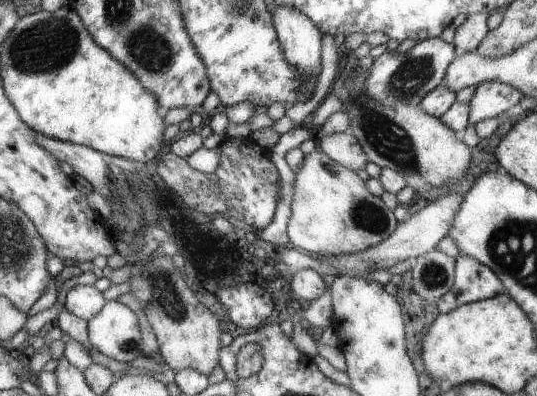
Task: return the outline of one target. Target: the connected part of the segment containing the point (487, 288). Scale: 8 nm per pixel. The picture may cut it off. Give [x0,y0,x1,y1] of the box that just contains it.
[450,257,505,305]

